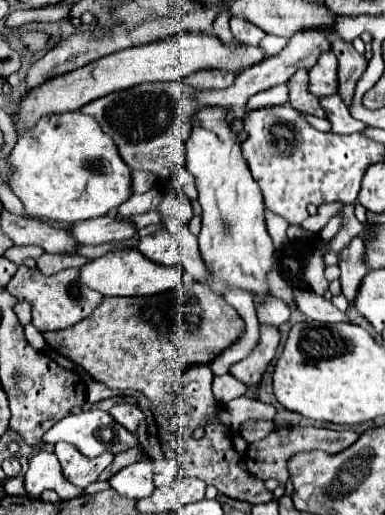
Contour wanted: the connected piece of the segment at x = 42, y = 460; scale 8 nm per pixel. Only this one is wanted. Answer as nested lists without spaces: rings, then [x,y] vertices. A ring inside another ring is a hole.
[[[40,451],[30,459],[30,467],[24,475],[24,487],[28,497],[38,497],[44,489],[58,491],[60,499],[74,499],[82,495],[82,489],[74,487],[62,477],[56,455],[46,451]]]

